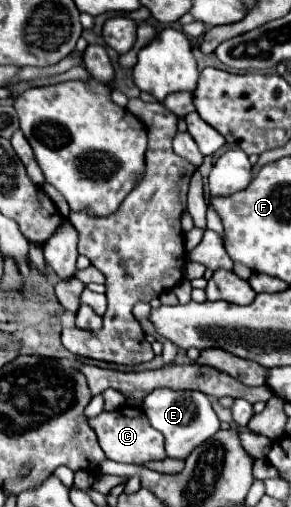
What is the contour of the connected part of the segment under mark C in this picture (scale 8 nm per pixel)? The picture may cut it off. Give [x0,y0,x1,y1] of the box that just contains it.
[89,405,165,465]

